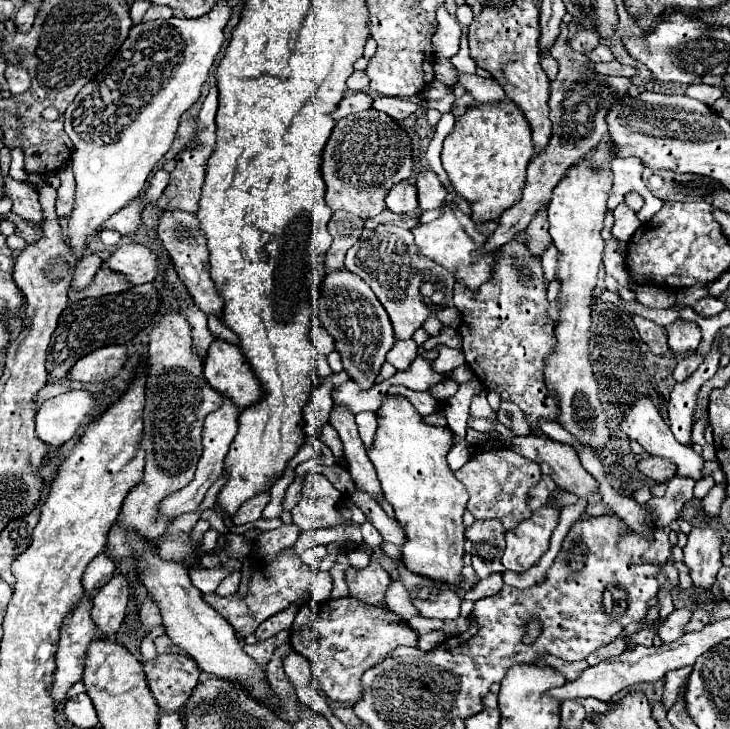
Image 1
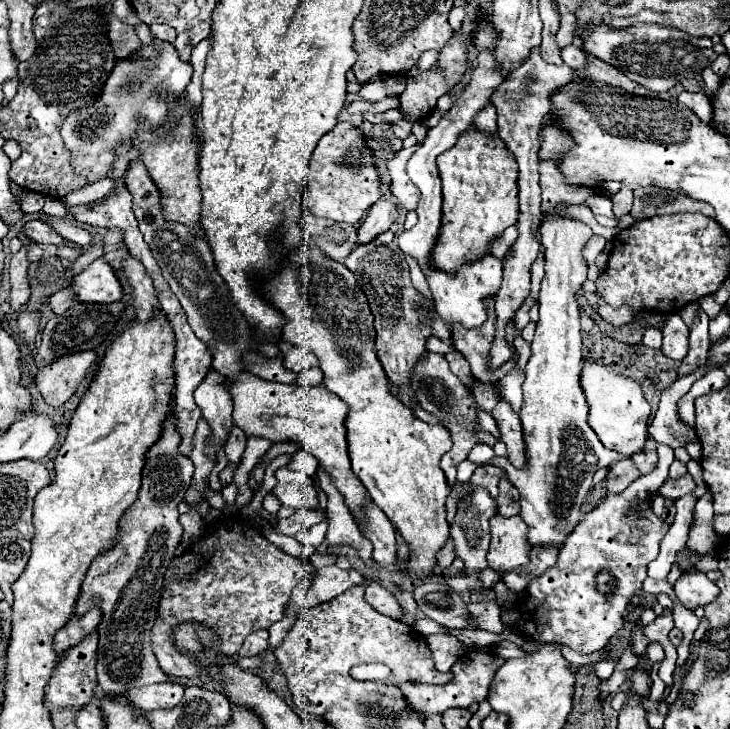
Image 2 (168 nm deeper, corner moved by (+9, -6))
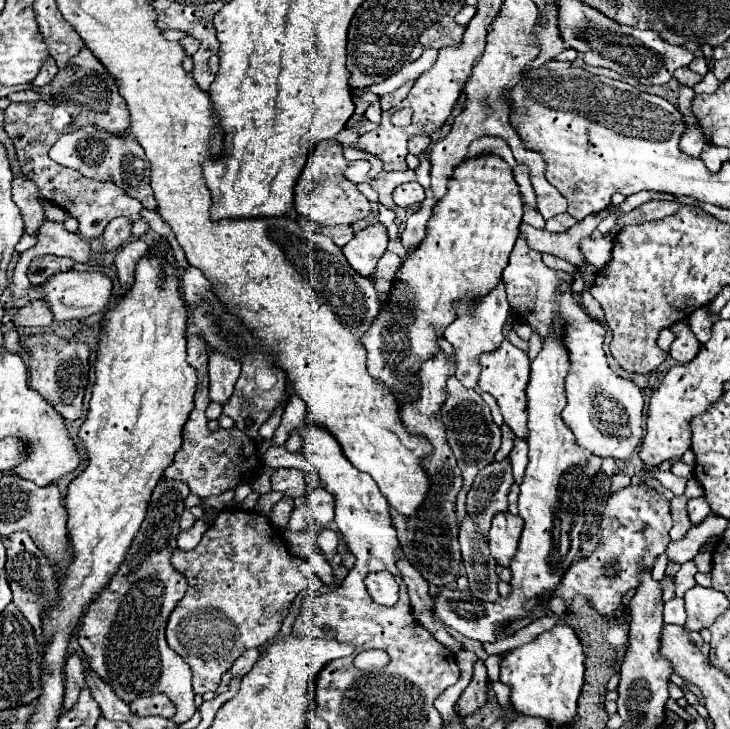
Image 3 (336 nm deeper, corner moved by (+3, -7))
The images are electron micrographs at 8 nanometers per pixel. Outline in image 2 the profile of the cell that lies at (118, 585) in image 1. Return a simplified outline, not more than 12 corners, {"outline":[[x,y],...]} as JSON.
{"outline":[[98,633],[72,647],[46,685],[48,711],[96,695]]}

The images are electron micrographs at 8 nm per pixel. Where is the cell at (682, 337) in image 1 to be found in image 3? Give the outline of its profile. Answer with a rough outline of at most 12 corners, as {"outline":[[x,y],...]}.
{"outline":[[682,320],[672,326],[670,356],[690,362],[700,348],[696,336]]}

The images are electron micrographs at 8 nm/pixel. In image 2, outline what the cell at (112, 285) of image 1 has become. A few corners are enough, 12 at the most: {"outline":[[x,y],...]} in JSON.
{"outline":[[70,287],[56,291],[48,299],[50,311],[62,315],[74,305]]}

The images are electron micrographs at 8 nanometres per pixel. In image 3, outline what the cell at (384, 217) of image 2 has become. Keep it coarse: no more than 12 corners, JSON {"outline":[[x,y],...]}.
{"outline":[[368,224],[342,248],[356,272],[372,276],[388,230]]}

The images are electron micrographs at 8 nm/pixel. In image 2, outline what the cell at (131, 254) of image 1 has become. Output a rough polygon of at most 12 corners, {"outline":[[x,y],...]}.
{"outline":[[104,259],[74,275],[80,303],[122,299],[120,281]]}

